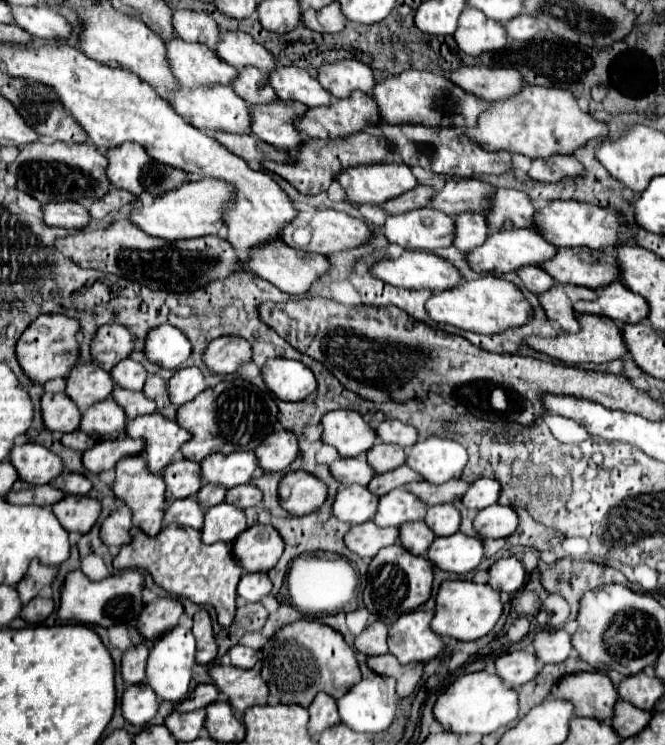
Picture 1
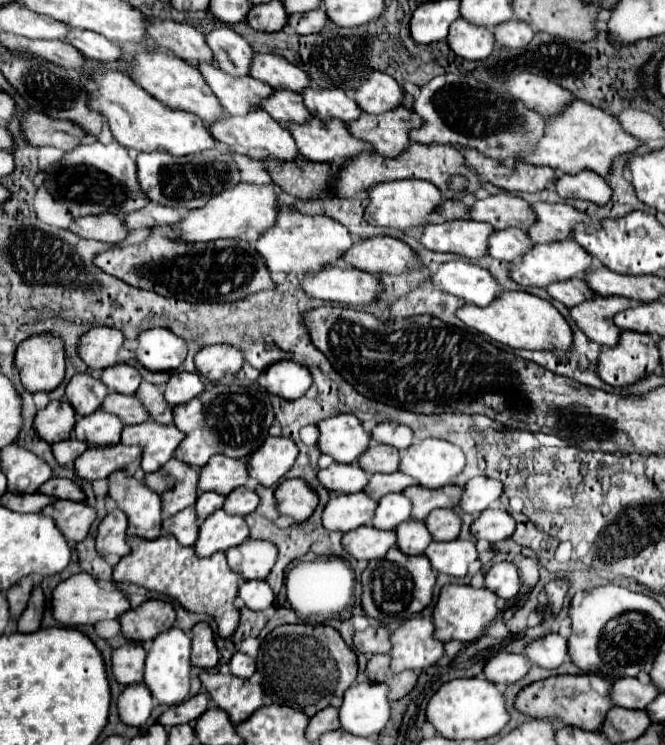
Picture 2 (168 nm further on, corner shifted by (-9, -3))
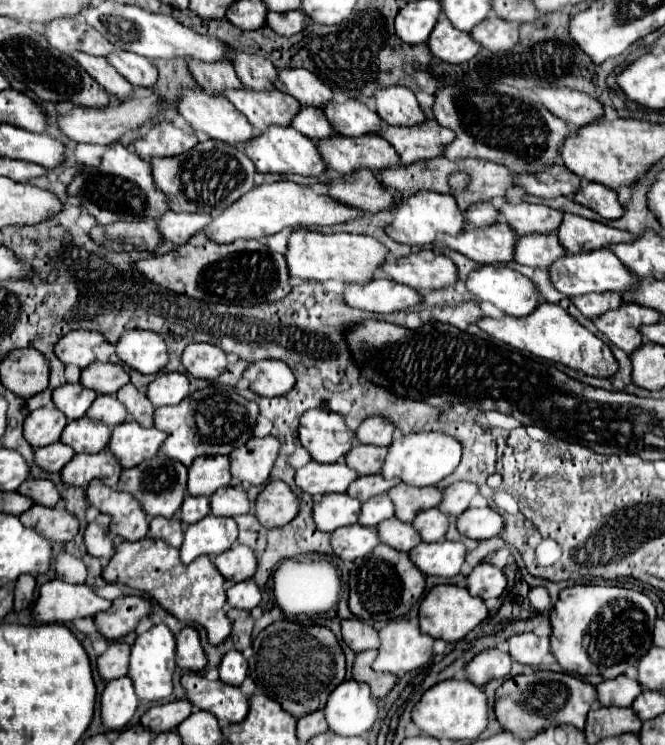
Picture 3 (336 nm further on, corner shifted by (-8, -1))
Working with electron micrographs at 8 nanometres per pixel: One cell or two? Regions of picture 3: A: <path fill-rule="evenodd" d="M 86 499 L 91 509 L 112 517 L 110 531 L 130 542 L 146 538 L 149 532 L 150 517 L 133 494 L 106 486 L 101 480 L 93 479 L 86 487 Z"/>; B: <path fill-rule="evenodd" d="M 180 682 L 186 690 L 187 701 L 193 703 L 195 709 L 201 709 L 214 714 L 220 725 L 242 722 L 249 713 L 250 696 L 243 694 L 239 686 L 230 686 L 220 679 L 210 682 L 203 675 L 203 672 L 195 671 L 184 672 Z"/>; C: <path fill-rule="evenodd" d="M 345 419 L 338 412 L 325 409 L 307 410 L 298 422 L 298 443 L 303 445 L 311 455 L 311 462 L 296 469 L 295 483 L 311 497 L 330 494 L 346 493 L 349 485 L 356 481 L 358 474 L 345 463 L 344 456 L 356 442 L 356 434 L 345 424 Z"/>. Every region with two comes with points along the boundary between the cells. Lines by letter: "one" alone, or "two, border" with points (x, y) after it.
A: one
B: one
C: two, border (311, 459), (324, 462), (343, 459)

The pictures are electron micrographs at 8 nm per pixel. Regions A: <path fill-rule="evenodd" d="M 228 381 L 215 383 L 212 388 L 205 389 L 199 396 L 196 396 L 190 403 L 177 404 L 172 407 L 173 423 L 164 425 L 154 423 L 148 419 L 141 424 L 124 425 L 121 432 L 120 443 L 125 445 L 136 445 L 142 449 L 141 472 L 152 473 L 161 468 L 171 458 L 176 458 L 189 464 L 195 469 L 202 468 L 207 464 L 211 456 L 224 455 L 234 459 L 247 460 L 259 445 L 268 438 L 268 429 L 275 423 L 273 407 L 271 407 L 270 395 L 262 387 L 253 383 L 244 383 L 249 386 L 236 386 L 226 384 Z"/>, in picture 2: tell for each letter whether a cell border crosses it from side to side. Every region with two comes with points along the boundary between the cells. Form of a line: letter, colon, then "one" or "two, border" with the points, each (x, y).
A: two, border (172, 423), (183, 433), (183, 438), (173, 449), (173, 457)

